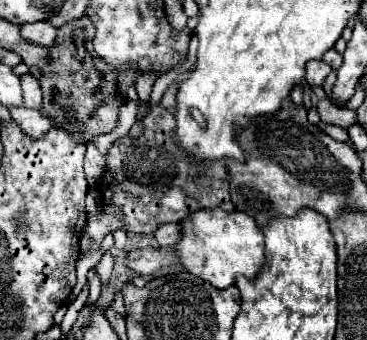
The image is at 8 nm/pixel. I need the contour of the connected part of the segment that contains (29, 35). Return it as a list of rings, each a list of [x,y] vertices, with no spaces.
[[[45,21],[21,25],[21,37],[29,39],[29,43],[41,43],[43,47],[51,47],[55,45],[55,35],[57,35],[57,29]]]

